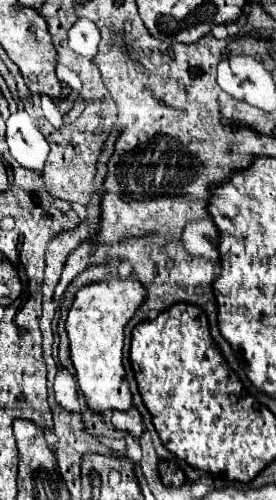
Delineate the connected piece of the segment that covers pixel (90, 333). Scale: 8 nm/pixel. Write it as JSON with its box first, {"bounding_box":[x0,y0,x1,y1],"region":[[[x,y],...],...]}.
{"bounding_box":[67,277,145,413],"region":[[[107,277],[99,283],[81,287],[67,317],[67,335],[71,343],[71,361],[77,371],[79,387],[85,395],[85,403],[93,413],[131,409],[131,391],[125,381],[125,369],[121,363],[123,327],[139,309],[145,299],[145,289],[135,277]]]}

